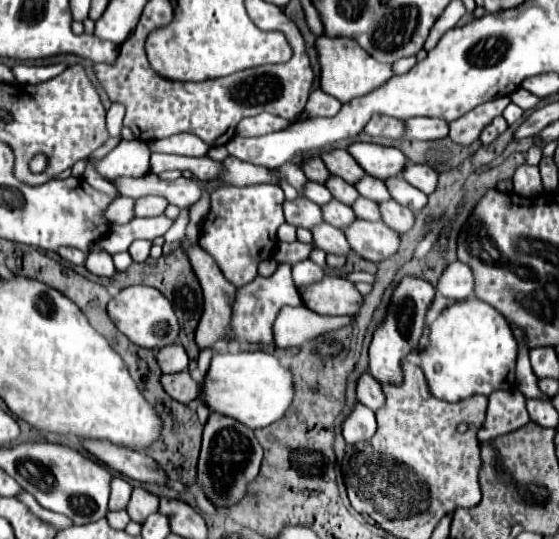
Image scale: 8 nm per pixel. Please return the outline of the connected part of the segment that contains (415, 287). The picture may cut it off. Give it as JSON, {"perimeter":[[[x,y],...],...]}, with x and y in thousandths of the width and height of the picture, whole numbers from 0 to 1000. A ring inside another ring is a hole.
{"perimeter":[[[725,512],[703,538],[692,586],[667,616],[667,631],[660,638],[660,690],[678,709],[717,712],[717,668],[750,646],[750,631],[760,612],[760,583],[778,549],[778,534],[746,512]]]}

